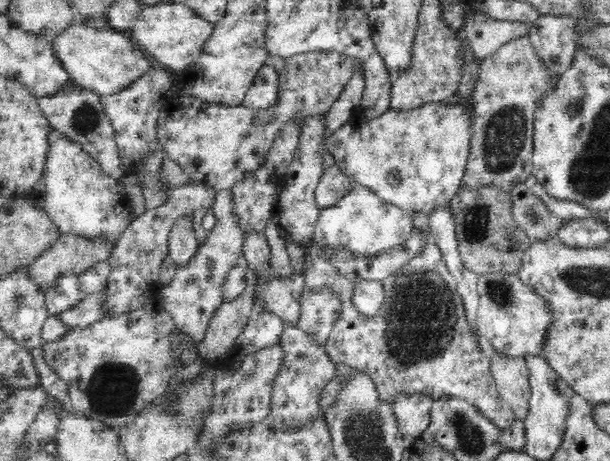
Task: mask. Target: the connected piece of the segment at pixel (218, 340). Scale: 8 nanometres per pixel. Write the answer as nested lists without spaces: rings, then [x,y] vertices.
[[[250,280],[245,292],[238,299],[224,301],[217,313],[214,313],[204,339],[198,343],[200,355],[211,364],[228,355],[252,317],[255,305],[253,289],[254,282]]]

